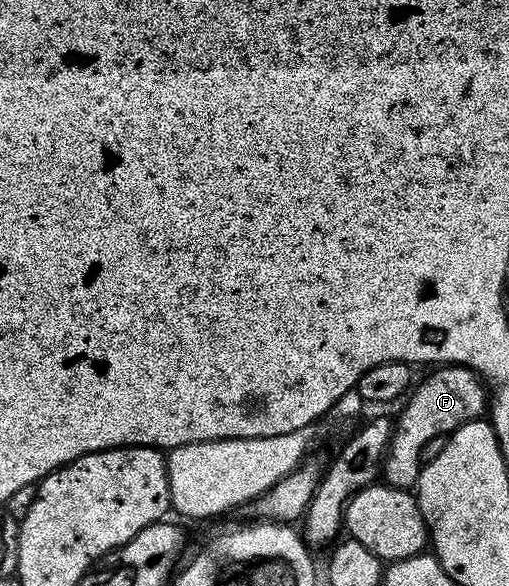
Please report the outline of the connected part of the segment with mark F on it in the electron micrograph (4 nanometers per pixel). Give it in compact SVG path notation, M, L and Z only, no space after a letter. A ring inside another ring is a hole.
M441 364L430 370L433 371L429 376L422 382L420 379L404 399L405 407L401 415L395 418L393 438L389 441L389 451L385 453L384 481L401 490L416 487L423 467L423 444L427 444L427 440L440 438L446 432L457 430L465 422L480 419L487 410L487 387L474 370L452 364Z

